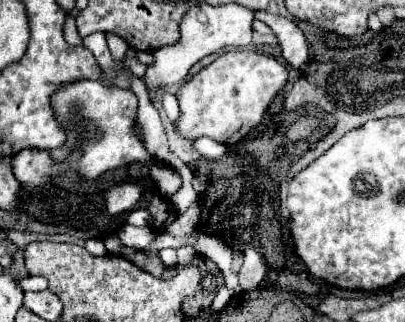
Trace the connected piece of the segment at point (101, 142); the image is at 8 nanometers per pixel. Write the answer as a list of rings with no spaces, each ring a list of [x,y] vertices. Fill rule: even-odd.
[[[73,81],[73,83],[65,83],[59,85],[51,97],[51,105],[53,105],[53,113],[57,117],[57,123],[65,129],[67,139],[61,147],[57,149],[47,149],[49,157],[53,157],[53,161],[57,163],[69,163],[71,157],[75,153],[79,153],[79,159],[75,163],[75,171],[81,179],[85,181],[93,181],[99,179],[101,175],[115,171],[123,165],[129,165],[133,161],[153,161],[153,157],[147,153],[143,141],[139,139],[135,125],[137,125],[137,97],[131,91],[123,91],[117,85],[107,85],[103,81]]]

